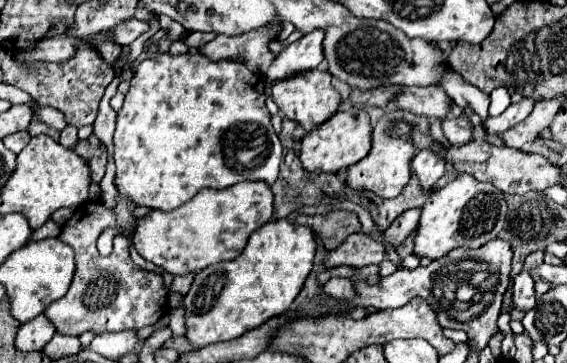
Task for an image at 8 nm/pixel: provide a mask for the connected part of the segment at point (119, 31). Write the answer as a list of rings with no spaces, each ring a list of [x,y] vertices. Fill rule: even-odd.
[[[130,19],[130,21],[124,21],[124,23],[116,25],[112,29],[112,35],[114,35],[114,41],[118,41],[120,45],[130,45],[136,37],[140,37],[146,31],[150,31],[150,23]]]

